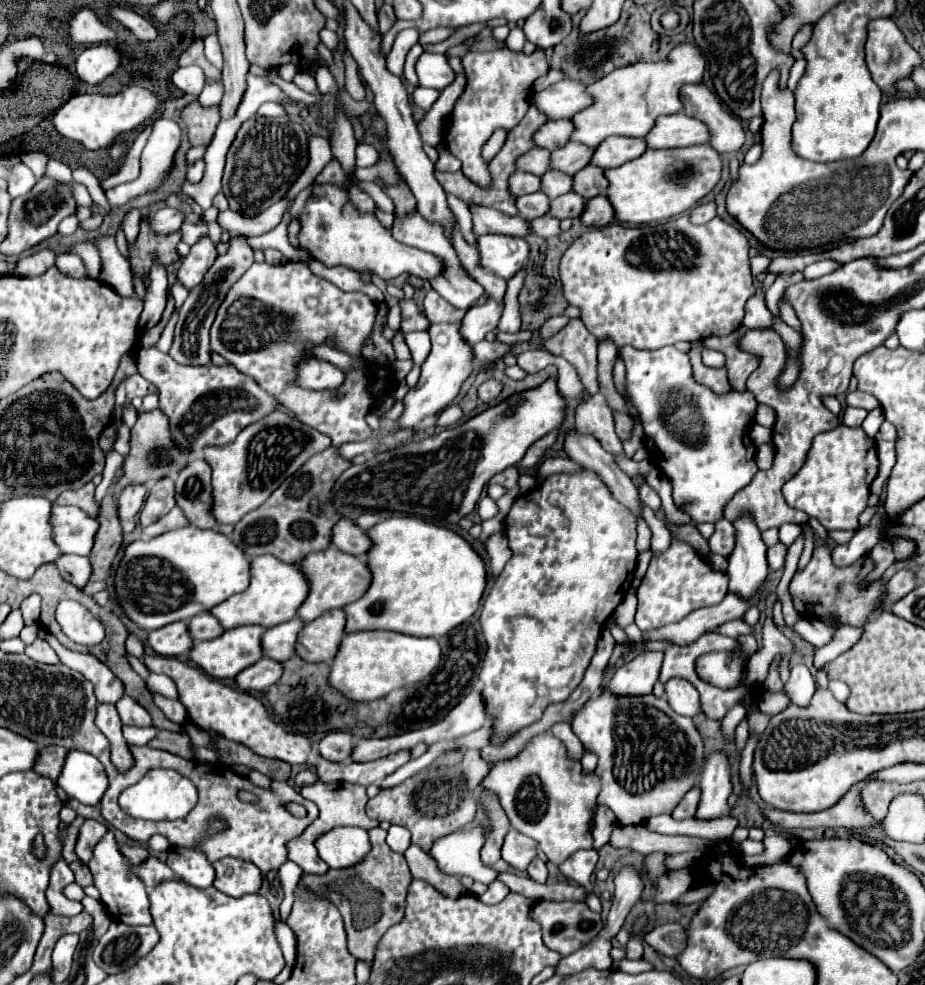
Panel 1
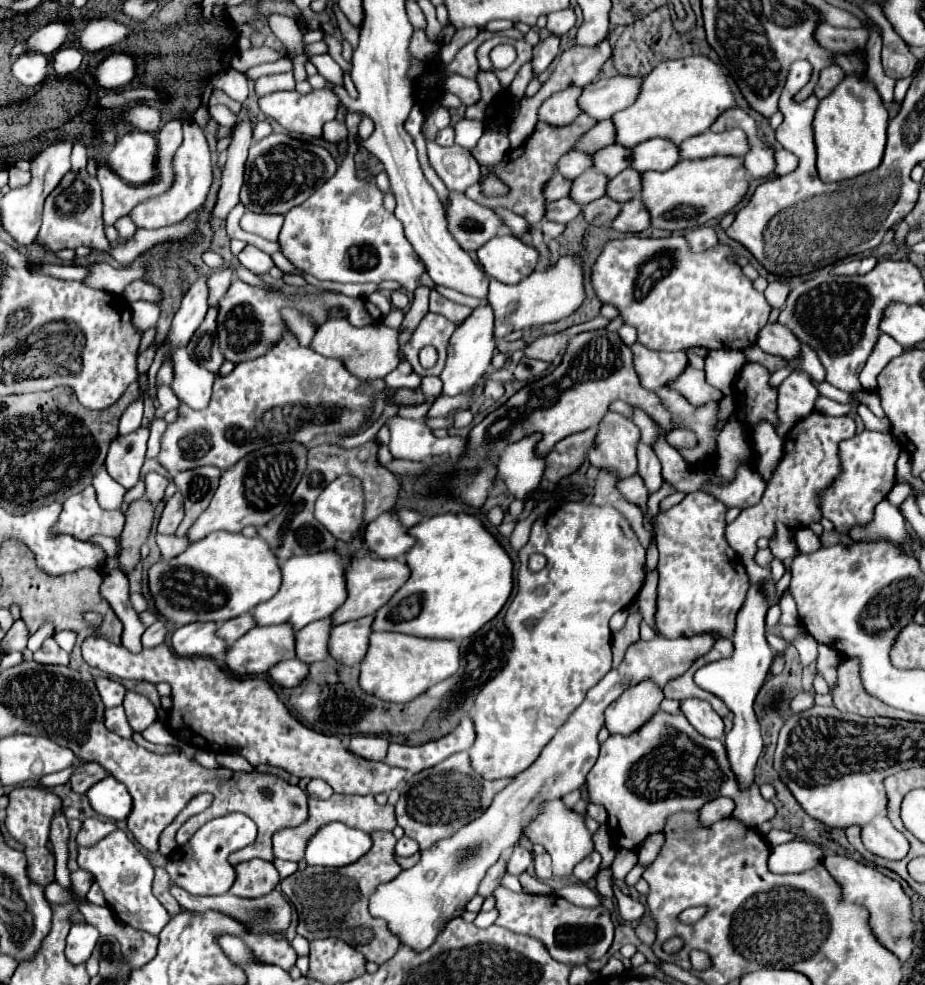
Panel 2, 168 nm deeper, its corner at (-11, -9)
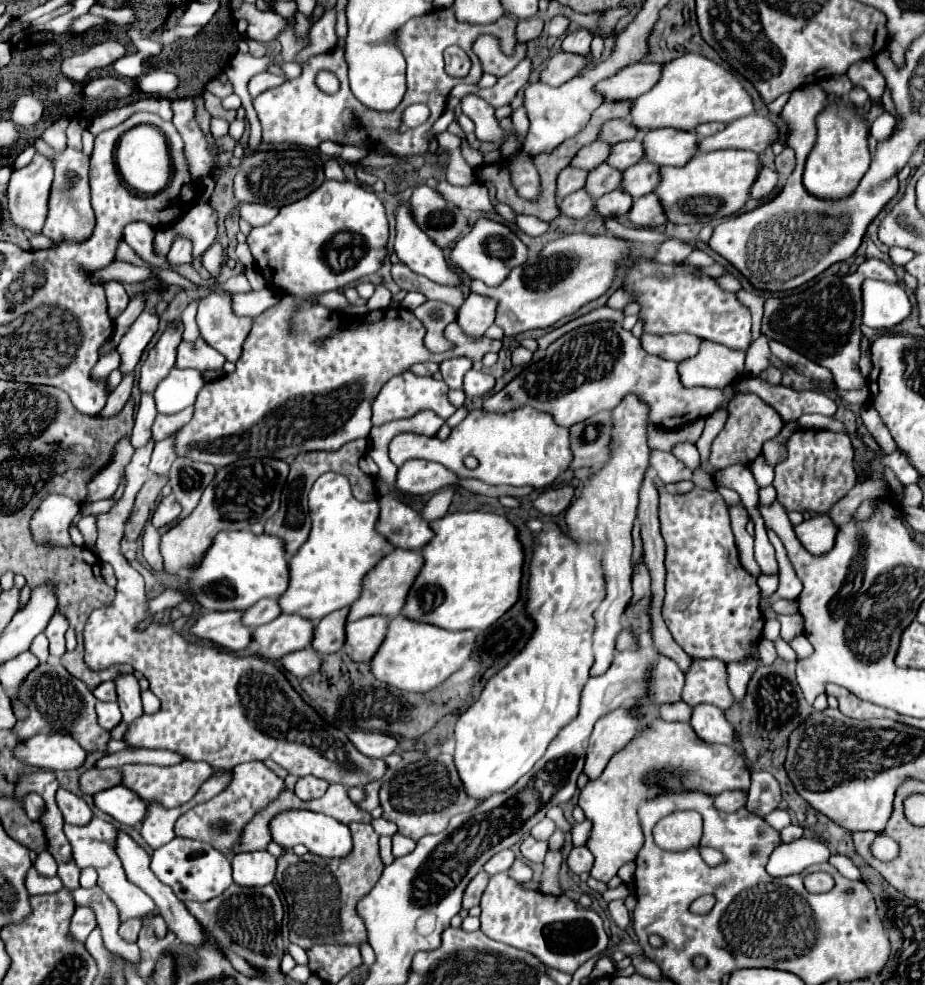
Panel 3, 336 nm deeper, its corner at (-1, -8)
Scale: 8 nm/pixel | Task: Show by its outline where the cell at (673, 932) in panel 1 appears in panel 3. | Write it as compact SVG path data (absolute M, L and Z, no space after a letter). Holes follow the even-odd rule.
M612 901L612 903L608 905L608 911L610 911L612 919L616 921L616 925L618 925L620 929L626 929L626 927L630 925L630 915L628 915L628 909L626 909L624 901Z

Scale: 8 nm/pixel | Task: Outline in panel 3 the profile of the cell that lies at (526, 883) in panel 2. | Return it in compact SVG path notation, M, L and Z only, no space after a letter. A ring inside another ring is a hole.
M516 859L514 865L508 869L508 875L518 881L518 883L526 883L532 879L532 869L528 867L528 863L524 863L522 859Z

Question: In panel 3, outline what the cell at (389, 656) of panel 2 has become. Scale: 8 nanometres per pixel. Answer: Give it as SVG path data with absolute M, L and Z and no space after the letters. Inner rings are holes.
M404 615L392 619L392 629L384 639L382 649L376 653L376 659L370 661L372 673L380 681L408 691L430 691L454 675L474 653L476 633L474 631L448 631L430 623L414 621Z

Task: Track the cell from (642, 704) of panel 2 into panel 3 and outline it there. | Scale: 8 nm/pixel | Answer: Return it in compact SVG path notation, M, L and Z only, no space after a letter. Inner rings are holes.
M620 707L608 717L602 717L594 725L594 731L588 741L584 775L588 779L598 779L610 757L632 741L632 737L638 733L638 727L638 719L632 717L626 707Z

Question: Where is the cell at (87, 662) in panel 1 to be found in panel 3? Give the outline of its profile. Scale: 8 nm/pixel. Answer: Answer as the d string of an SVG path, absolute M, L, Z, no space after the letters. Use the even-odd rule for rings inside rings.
M102 683L94 689L94 695L98 697L98 701L116 701L116 687L114 683Z

